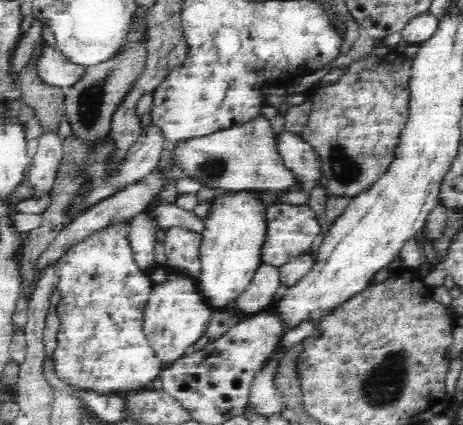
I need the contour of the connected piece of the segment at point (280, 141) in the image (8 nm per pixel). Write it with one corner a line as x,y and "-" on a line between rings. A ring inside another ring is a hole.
285,129
275,134
275,140
278,153
282,155
285,166
297,174
297,178
299,178
301,184
305,186
304,190
310,192
314,184
322,180
321,163
319,162
319,156
314,151
314,148
306,142
300,133
290,132

